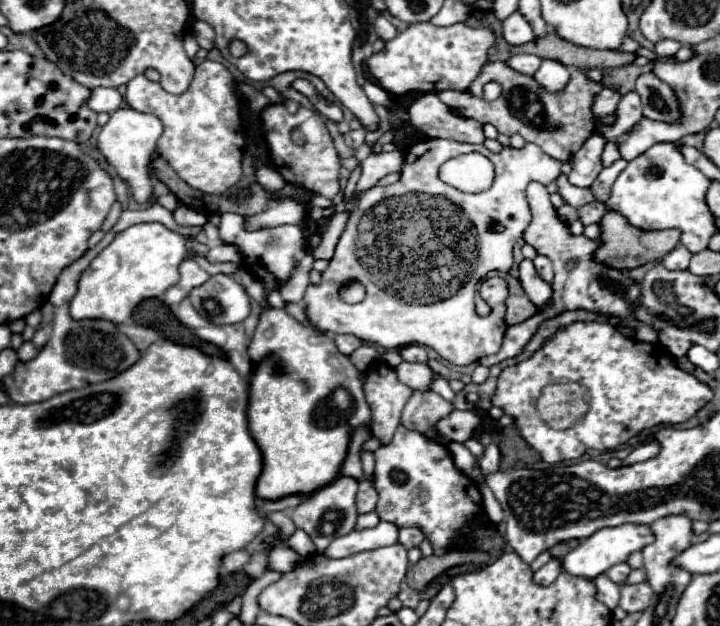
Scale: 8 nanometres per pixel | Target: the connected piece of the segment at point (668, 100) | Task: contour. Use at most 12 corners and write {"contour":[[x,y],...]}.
{"contour":[[653,72],[637,78],[643,116],[667,124],[681,118],[679,100]]}

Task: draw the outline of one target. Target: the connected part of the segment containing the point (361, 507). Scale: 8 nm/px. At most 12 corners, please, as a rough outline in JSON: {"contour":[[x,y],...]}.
{"contour":[[361,480],[357,494],[359,514],[369,514],[377,504],[377,490]]}

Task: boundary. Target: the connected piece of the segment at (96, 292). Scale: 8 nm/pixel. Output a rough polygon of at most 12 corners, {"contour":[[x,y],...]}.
{"contour":[[119,234],[81,272],[73,320],[125,322],[179,278],[183,236]]}

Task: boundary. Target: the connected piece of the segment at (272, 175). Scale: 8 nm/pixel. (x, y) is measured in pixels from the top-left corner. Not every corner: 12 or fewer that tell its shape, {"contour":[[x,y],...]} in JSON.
{"contour":[[257,168],[259,182],[269,190],[281,190],[283,178],[273,168]]}

